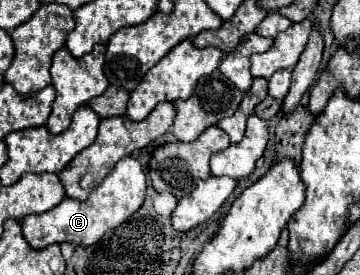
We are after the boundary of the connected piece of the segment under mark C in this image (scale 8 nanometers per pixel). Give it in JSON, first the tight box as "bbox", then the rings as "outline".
{"bbox":[21,157,147,249],"outline":[[[125,157],[113,167],[113,171],[103,179],[103,183],[85,201],[63,199],[51,211],[45,211],[39,215],[27,215],[21,221],[23,237],[33,249],[45,249],[47,245],[65,243],[65,241],[75,243],[75,245],[93,245],[109,229],[119,227],[143,205],[145,189],[147,189],[147,177],[139,161],[135,157]]]}

